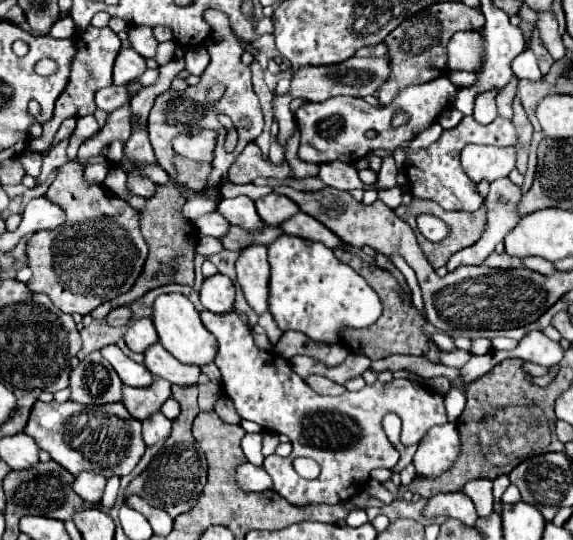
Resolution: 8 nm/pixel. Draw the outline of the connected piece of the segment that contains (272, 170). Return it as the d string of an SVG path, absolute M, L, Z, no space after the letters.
M249 143L243 153L231 165L231 181L233 183L251 183L257 177L275 177L285 179L291 177L293 171L287 161L275 165L261 155L261 149L255 143Z

